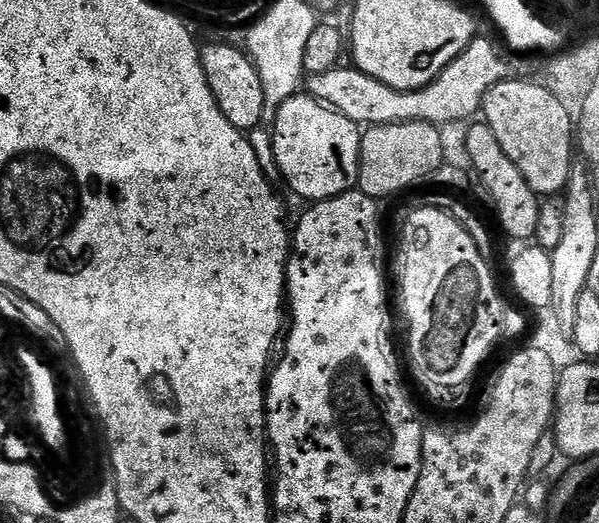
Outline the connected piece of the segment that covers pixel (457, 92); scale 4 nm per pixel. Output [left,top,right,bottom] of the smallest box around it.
[305,34,512,126]

